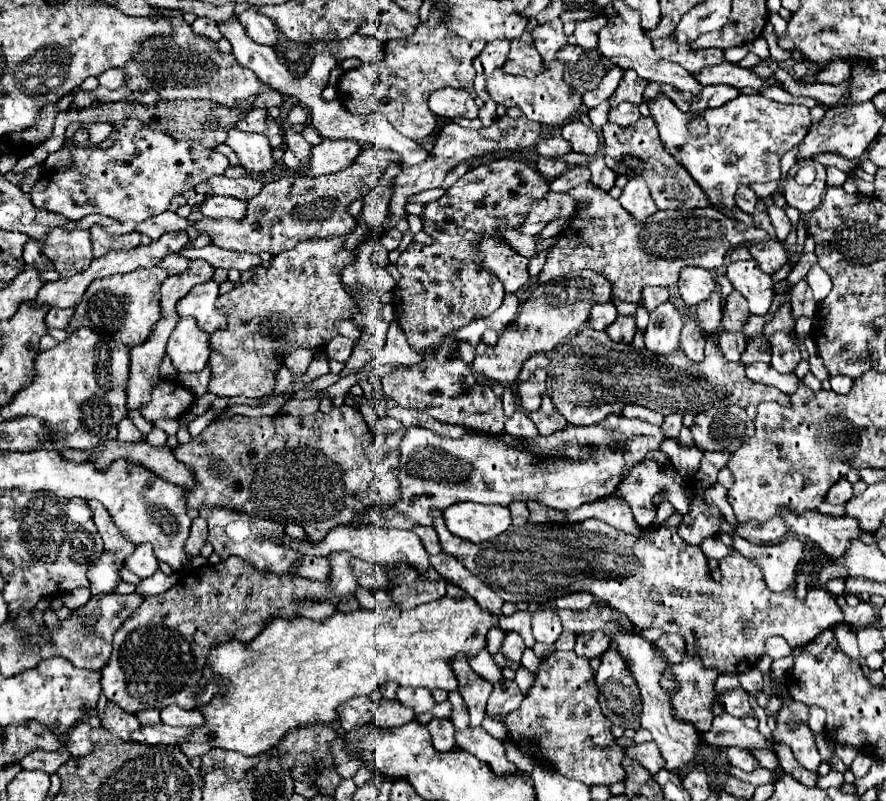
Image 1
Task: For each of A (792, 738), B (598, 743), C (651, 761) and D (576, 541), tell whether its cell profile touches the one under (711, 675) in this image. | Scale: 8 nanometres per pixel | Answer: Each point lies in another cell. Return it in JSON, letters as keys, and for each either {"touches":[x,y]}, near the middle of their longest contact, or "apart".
{"A":"apart","B":"apart","C":"apart","D":{"touches":[703,663]}}

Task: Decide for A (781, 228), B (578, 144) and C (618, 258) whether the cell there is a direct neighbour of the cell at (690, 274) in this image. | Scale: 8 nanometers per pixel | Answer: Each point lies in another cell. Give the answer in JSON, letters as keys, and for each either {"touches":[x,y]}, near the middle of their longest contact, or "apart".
{"A":"apart","B":"apart","C":{"touches":[691,265]}}

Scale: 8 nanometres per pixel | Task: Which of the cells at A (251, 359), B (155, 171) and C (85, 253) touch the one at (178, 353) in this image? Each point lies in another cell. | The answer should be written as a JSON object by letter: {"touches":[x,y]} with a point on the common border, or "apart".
{"A":{"touches":[209,350]},"B":"apart","C":"apart"}

